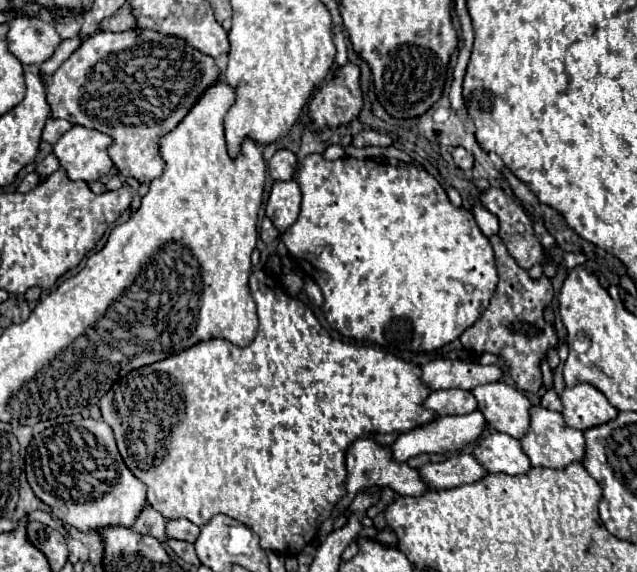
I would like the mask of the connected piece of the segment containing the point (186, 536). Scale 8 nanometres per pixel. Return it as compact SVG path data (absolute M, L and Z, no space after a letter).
M172 519L166 525L166 537L176 537L188 543L194 543L198 539L198 533L200 533L200 527L196 527L188 519Z

